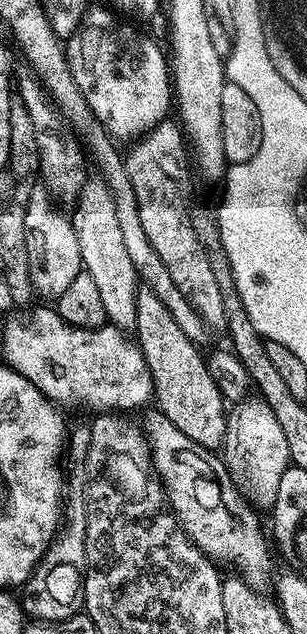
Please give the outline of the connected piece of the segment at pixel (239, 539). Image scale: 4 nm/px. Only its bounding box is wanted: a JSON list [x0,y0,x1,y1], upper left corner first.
[148,416,270,569]

